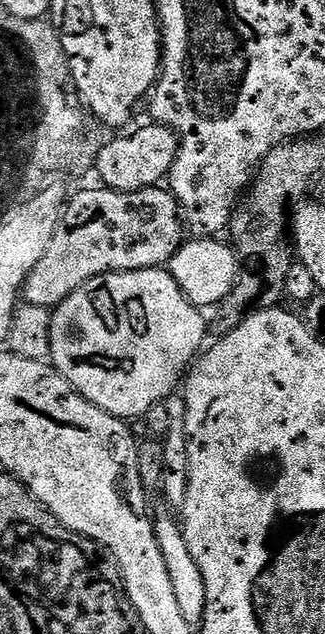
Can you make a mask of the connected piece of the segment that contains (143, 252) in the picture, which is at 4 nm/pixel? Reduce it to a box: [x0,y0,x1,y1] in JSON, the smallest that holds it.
[27,186,184,309]

